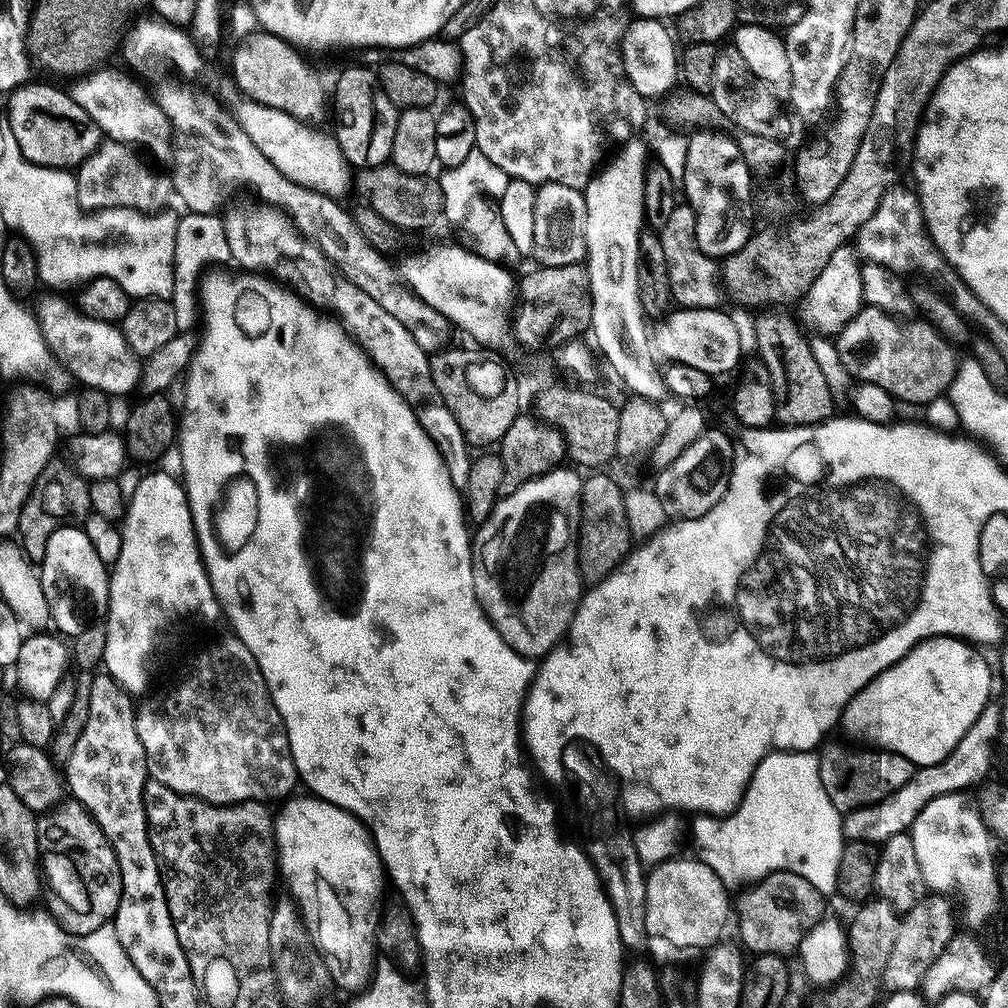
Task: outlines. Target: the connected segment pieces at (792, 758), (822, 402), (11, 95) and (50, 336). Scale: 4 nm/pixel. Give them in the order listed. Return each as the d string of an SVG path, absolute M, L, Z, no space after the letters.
M815 751L811 752L771 752L766 758L762 758L762 762L754 770L754 774L748 783L746 794L742 798L742 802L737 806L735 812L730 812L726 816L706 816L697 815L690 824L690 840L696 843L698 851L698 859L706 866L710 866L710 870L714 870L714 874L718 874L718 878L729 890L745 886L753 886L761 880L767 878L768 875L774 874L776 871L790 871L794 874L801 875L814 886L821 896L828 898L836 892L836 883L838 882L838 862L842 862L842 850L846 843L844 839L844 821L842 819L841 809L834 806L834 802L830 802L830 794L826 794L826 786L822 786L822 774L820 773L820 757Z
M772 310L767 314L757 315L760 317L756 320L756 348L760 351L759 359L768 368L773 402L776 404L775 419L781 425L793 428L831 420L834 415L834 401L830 386L826 386L826 377L814 359L814 354L810 354L809 337L793 317L792 321L780 312L783 311Z
M25 82L7 93L7 131L18 142L18 150L22 150L30 162L47 168L79 168L80 163L100 146L100 128L65 89L63 92L52 84L32 83Z
M44 296L37 302L36 308L34 307L36 321L42 330L42 338L48 344L49 350L55 352L57 360L63 363L73 381L80 383L81 380L81 385L84 388L102 390L112 398L124 396L132 390L134 392L140 381L141 357L130 350L126 338L120 333L117 325L108 324L105 320L88 316L73 301L72 304L64 296Z

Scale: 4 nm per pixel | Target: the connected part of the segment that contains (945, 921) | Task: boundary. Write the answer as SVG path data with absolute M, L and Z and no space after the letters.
M926 894L908 912L900 916L897 940L887 959L881 987L885 993L915 991L922 983L926 970L944 953L956 934L953 903L939 894Z

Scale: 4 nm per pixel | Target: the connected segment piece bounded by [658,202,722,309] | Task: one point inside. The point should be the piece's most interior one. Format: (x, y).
(694, 276)

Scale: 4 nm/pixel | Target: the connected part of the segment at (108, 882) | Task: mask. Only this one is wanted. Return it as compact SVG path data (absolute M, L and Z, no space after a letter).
M68 798L56 804L47 815L41 815L36 821L36 829L40 844L61 851L72 850L77 854L77 863L80 863L81 872L84 872L88 880L89 891L92 892L93 903L96 903L99 913L106 920L115 917L122 894L122 878L114 850L92 815L77 800Z

